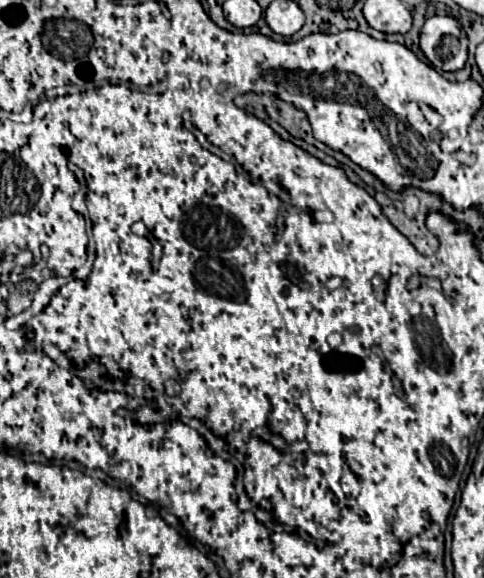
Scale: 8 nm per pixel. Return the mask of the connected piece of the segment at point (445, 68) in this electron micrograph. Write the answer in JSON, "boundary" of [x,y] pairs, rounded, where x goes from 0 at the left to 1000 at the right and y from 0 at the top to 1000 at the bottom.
{"boundary":[[[890,28],[870,48],[870,87],[907,125],[936,125],[965,107],[965,62],[936,28]]]}

